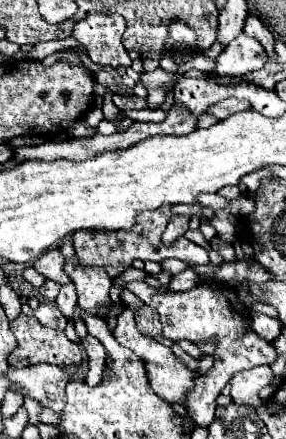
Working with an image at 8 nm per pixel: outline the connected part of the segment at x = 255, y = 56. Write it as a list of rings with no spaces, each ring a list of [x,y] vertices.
[[[241,33],[231,45],[227,45],[221,55],[217,57],[217,67],[215,71],[225,77],[225,75],[245,75],[249,71],[261,69],[267,63],[267,53],[259,45],[259,41],[247,37]]]

